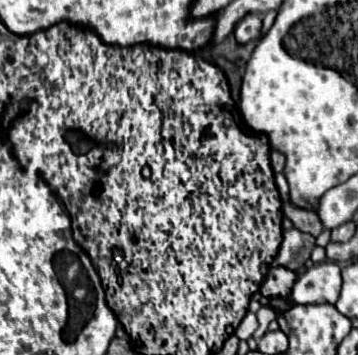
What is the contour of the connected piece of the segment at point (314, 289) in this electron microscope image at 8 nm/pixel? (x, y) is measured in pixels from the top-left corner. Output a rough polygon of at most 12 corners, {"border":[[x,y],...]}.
{"border":[[327,260],[301,274],[295,304],[335,304],[341,268]]}

